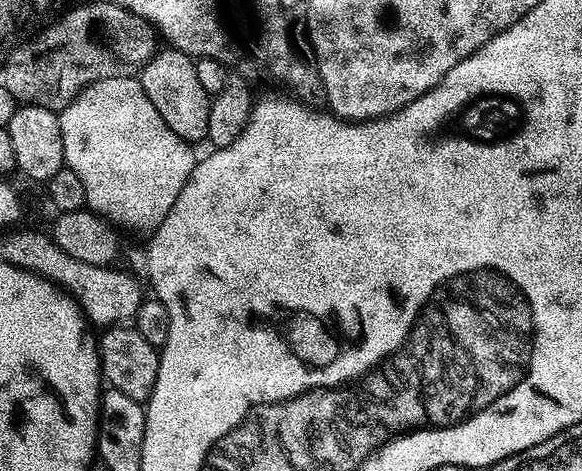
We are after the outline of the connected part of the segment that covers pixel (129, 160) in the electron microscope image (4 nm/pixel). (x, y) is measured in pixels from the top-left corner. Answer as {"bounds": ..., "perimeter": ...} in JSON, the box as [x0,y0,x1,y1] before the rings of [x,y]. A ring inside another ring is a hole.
{"bounds":[58,77,198,225],"perimeter":[[[136,77],[102,79],[81,91],[70,104],[59,110],[58,116],[62,127],[62,147],[84,183],[87,208],[113,223],[159,225],[170,207],[174,207],[174,199],[178,199],[182,187],[186,187],[198,153],[192,150],[195,148],[189,142],[166,127],[166,119],[158,115],[158,107],[150,103],[150,95],[146,95],[139,80]]]}

